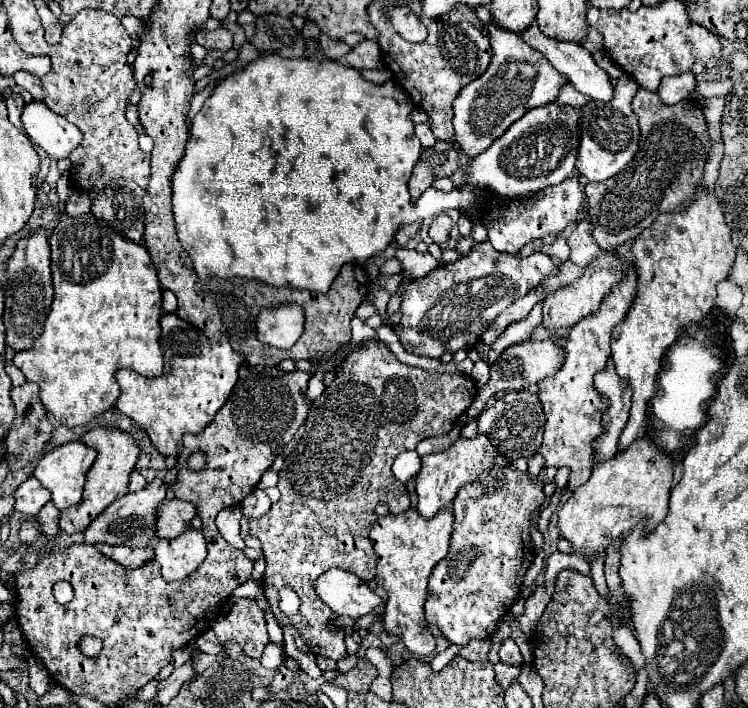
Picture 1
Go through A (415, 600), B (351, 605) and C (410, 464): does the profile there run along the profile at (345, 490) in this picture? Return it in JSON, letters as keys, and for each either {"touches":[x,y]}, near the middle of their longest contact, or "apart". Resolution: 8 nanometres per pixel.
{"A":{"touches":[372,547]},"B":{"touches":[325,572]},"C":{"touches":[394,461]}}

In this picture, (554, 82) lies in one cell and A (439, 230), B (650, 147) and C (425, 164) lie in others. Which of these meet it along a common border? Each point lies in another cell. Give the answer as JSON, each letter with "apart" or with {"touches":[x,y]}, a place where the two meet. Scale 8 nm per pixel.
{"A":"apart","B":"apart","C":{"touches":[461,151]}}

